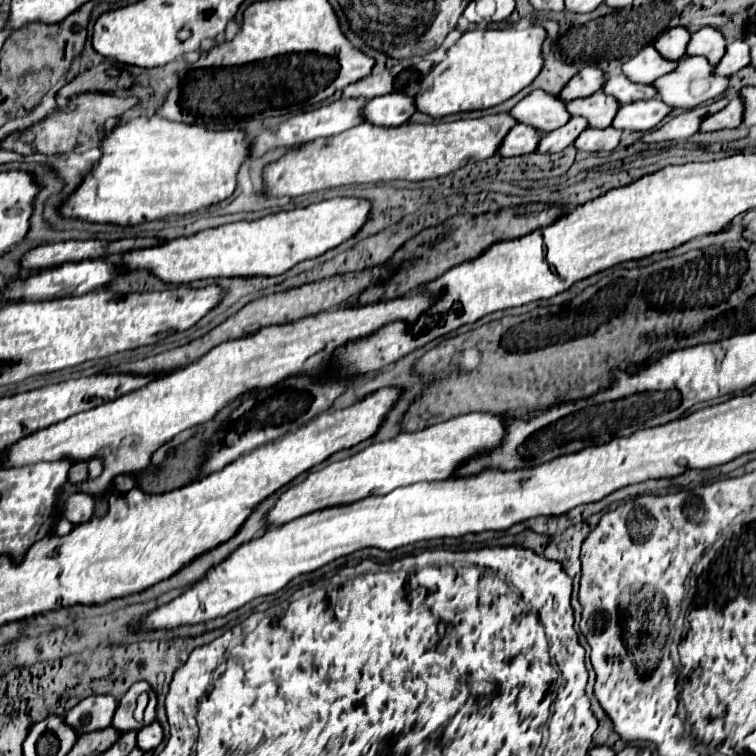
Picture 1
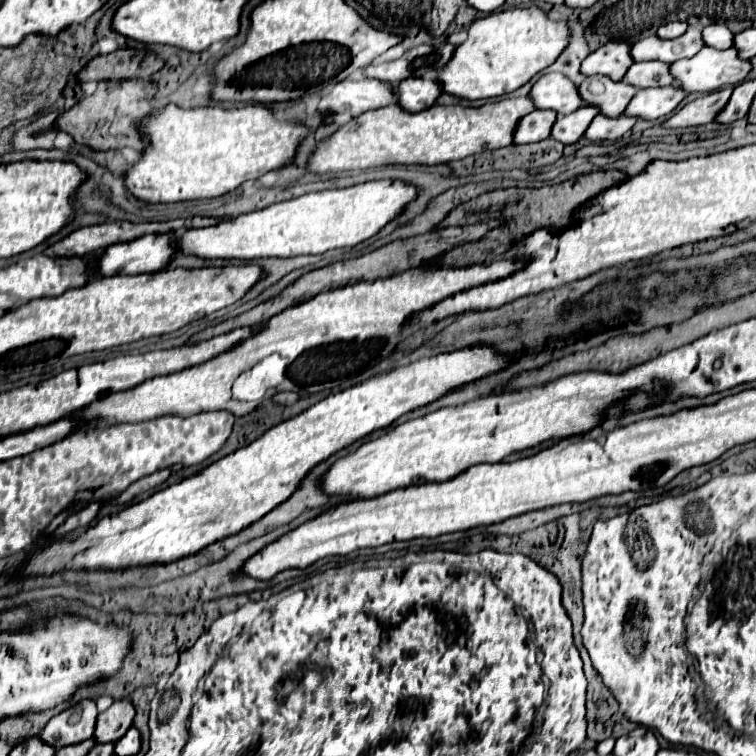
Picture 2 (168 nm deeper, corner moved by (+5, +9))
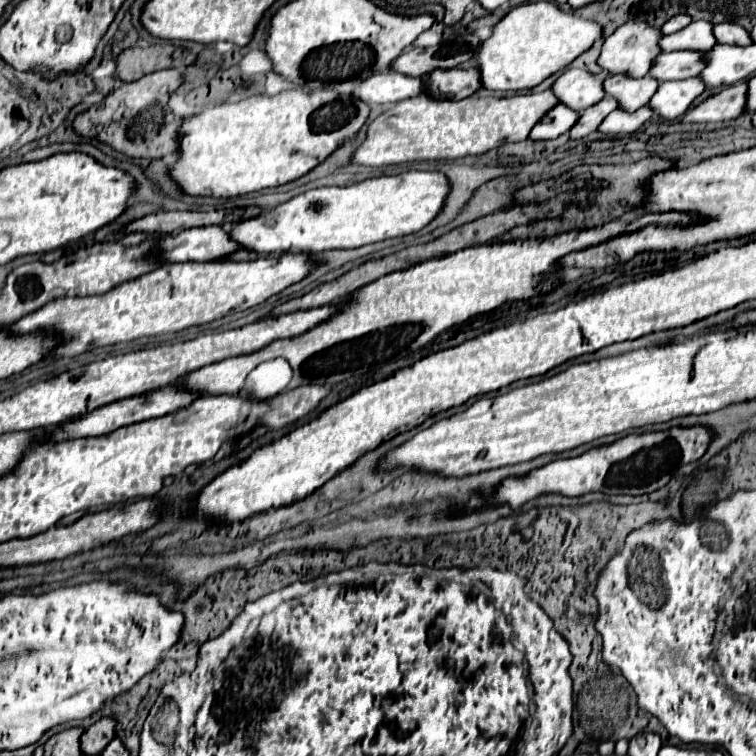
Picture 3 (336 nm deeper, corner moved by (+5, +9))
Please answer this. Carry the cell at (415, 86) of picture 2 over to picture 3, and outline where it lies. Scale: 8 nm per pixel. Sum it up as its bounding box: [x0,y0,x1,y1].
[423,67,483,99]

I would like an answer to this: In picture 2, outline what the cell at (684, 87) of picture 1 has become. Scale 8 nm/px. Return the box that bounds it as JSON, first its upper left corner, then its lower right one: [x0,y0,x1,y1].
[669,47,751,93]

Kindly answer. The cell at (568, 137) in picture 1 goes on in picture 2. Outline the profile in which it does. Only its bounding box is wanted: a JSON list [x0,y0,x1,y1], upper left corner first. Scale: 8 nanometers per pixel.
[551,105,597,145]

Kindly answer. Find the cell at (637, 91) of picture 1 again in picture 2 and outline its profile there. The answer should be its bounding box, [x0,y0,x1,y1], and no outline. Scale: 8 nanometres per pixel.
[623,61,673,89]

